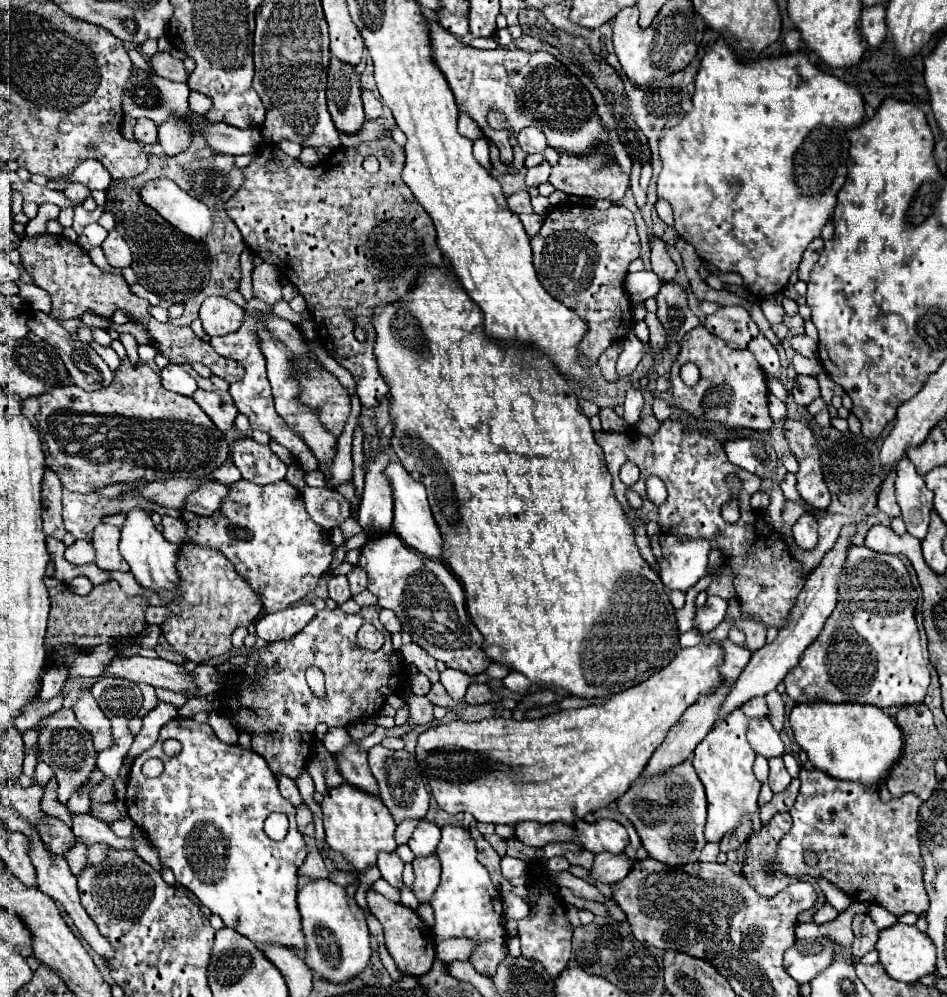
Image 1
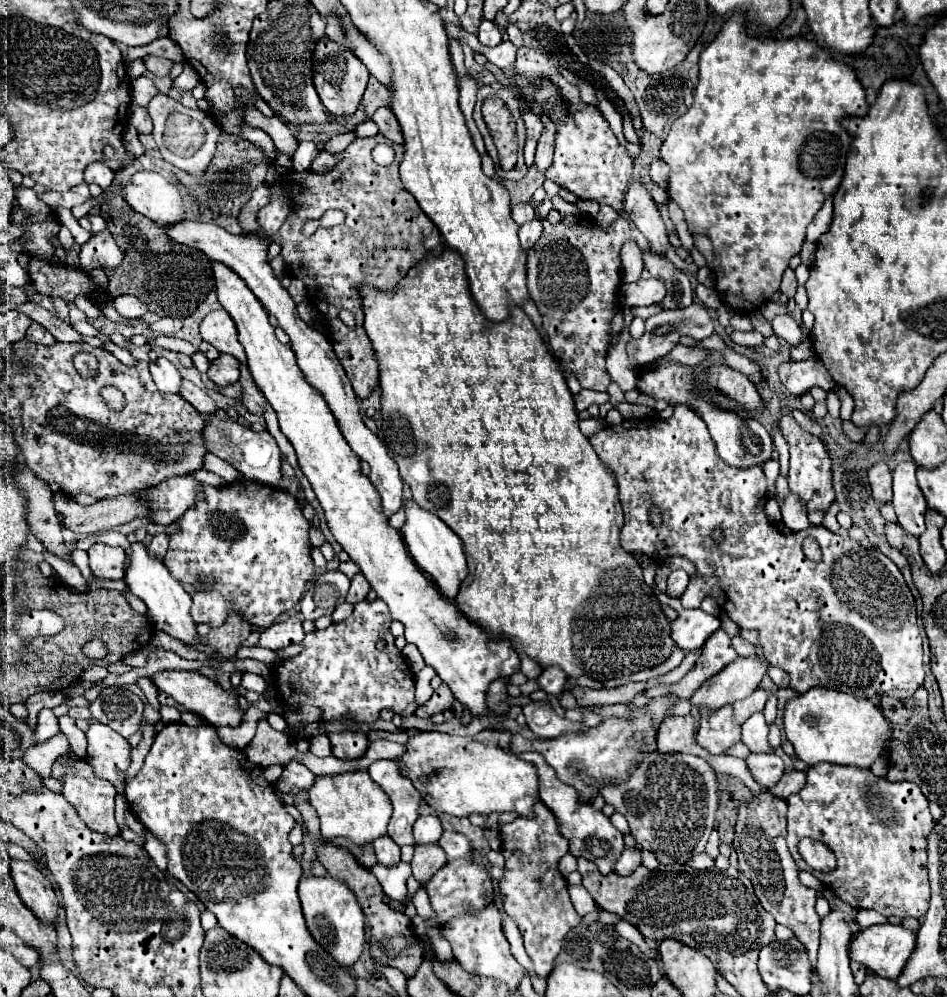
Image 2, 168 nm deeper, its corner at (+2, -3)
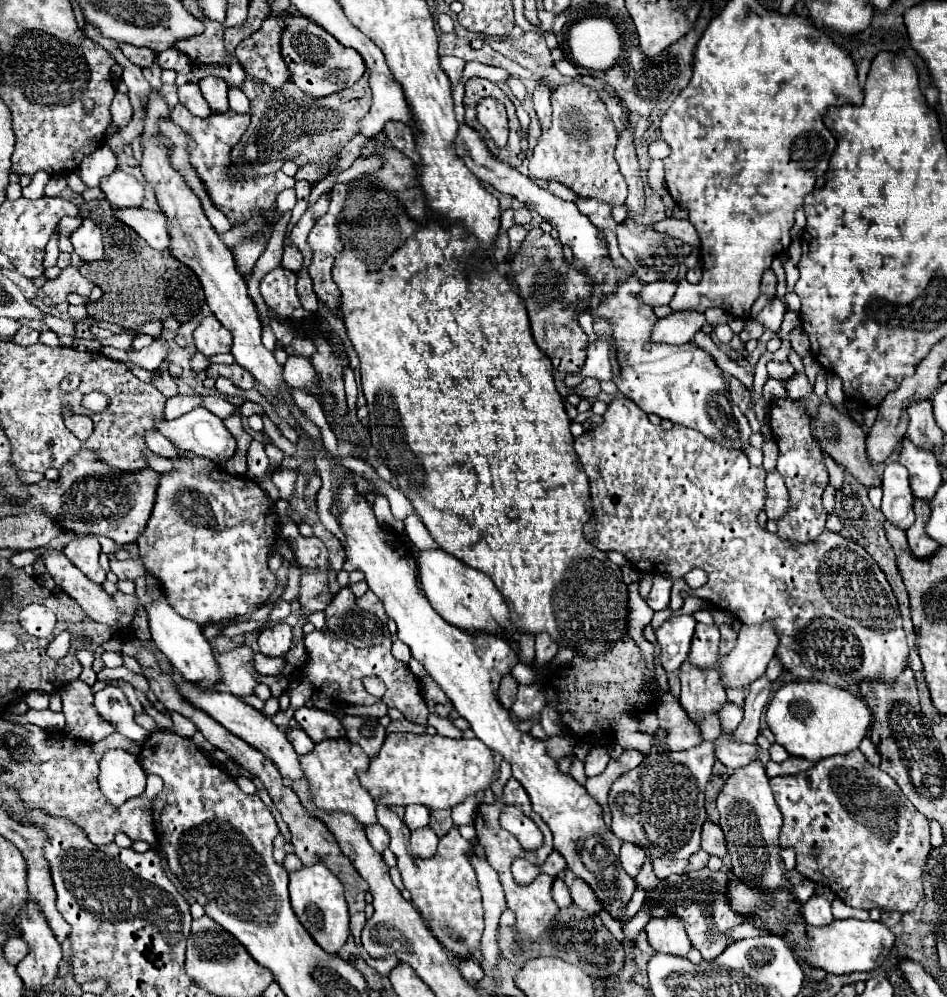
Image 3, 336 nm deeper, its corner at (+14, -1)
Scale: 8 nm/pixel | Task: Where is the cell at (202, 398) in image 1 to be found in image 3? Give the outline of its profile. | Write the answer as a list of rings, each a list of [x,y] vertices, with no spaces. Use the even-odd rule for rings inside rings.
[[[160,365],[160,367],[156,369],[156,373],[158,373],[158,377],[152,379],[152,385],[158,387],[160,393],[164,393],[166,397],[174,397],[174,395],[178,395],[176,381],[174,381],[174,377],[168,373],[168,367],[166,367],[166,365]]]

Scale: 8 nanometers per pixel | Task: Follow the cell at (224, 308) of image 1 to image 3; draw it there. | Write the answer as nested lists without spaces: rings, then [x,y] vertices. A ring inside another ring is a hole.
[[[210,315],[194,331],[194,343],[196,343],[196,349],[206,357],[212,357],[218,353],[230,353],[232,333],[214,315]]]

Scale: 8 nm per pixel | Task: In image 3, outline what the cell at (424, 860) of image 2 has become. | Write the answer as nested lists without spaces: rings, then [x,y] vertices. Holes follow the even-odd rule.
[[[428,825],[426,829],[416,829],[412,831],[412,851],[416,857],[432,857],[436,853],[436,845],[438,845],[438,837],[434,833],[434,829]]]

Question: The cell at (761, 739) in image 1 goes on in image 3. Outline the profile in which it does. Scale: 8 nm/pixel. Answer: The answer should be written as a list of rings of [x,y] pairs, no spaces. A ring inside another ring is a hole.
[[[726,703],[726,705],[722,705],[722,709],[718,709],[716,715],[718,715],[720,723],[722,723],[722,729],[726,733],[730,733],[740,725],[740,721],[744,717],[744,711],[740,707],[736,707],[734,703]]]

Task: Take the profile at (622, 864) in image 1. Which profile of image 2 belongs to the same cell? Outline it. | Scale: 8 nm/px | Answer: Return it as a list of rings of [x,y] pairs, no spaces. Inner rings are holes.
[[[626,847],[626,849],[622,851],[622,855],[618,857],[618,861],[614,863],[614,873],[616,873],[616,875],[630,875],[640,863],[642,863],[642,859],[640,859],[640,849],[630,849],[630,847]]]

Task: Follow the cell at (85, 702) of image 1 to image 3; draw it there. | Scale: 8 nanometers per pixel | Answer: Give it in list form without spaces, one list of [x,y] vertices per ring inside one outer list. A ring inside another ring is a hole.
[[[108,751],[100,763],[100,789],[112,805],[122,805],[130,797],[144,793],[146,773],[138,757],[126,751]]]

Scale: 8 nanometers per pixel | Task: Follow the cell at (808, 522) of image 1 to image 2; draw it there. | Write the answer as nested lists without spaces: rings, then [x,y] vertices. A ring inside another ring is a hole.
[[[790,493],[790,497],[780,503],[780,509],[782,509],[782,519],[790,531],[804,531],[810,527],[806,507],[794,493]]]

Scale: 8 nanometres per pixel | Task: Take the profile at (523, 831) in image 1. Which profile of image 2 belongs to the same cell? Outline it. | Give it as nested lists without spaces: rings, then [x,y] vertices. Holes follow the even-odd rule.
[[[534,805],[534,819],[514,819],[500,827],[502,853],[506,857],[500,891],[506,895],[504,911],[518,923],[524,947],[538,977],[546,979],[562,949],[566,933],[582,921],[568,897],[568,885],[558,871],[558,861],[568,853],[568,839],[558,831],[558,819],[544,805]]]

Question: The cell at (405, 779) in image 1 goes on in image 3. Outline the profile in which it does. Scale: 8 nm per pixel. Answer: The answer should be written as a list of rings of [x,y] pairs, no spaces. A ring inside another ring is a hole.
[[[378,803],[378,823],[390,833],[390,849],[398,859],[398,871],[402,875],[404,887],[412,895],[412,905],[418,909],[422,919],[428,923],[434,937],[444,945],[446,953],[456,959],[472,959],[474,949],[480,945],[480,937],[484,931],[484,909],[482,895],[478,889],[476,873],[468,855],[468,841],[460,837],[458,829],[450,829],[438,843],[438,851],[428,861],[414,861],[408,853],[410,831],[398,815]]]

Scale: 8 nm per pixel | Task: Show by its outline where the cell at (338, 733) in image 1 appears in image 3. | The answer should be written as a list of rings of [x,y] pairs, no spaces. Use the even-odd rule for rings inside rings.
[[[294,727],[286,733],[288,741],[292,743],[292,747],[296,749],[298,755],[304,755],[304,753],[310,753],[314,749],[314,741],[300,729],[300,727]]]

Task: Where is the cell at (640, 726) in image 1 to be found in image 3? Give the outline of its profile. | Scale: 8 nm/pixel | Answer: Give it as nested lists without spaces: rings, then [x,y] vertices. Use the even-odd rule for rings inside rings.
[[[390,733],[382,743],[382,749],[370,759],[370,765],[360,773],[362,785],[372,793],[378,803],[388,807],[414,805],[420,803],[428,809],[452,809],[468,795],[476,795],[490,787],[494,775],[494,757],[492,751],[478,739],[448,739],[442,735],[416,735],[416,733]]]

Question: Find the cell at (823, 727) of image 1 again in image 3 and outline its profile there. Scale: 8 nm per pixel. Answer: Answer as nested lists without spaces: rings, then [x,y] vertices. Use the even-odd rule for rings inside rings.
[[[792,681],[782,685],[766,711],[766,723],[776,737],[776,743],[780,743],[790,755],[810,761],[858,749],[868,733],[870,721],[872,713],[862,699],[846,689],[814,681]]]

